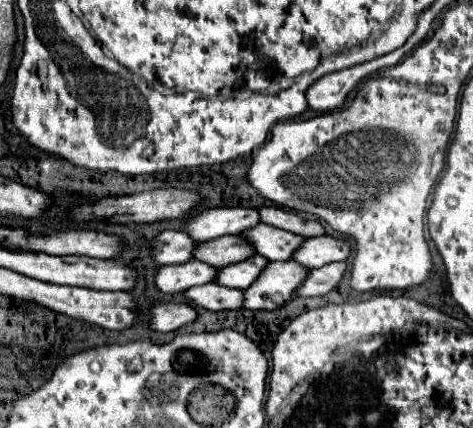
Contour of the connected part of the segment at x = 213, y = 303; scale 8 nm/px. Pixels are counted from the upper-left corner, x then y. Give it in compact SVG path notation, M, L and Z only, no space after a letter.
M214 282L186 290L184 298L186 298L186 302L190 302L194 306L200 306L200 308L206 308L212 312L242 308L242 290L224 288Z

